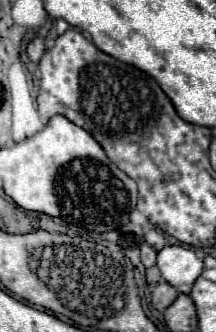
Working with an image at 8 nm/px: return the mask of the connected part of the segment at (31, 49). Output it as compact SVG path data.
M34 37L27 46L27 55L32 63L38 63L40 57L44 55L46 51L46 45L44 45L44 39L42 37Z

